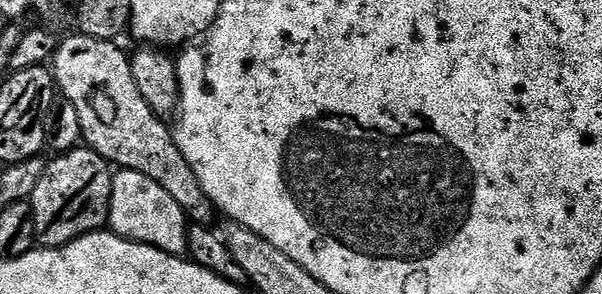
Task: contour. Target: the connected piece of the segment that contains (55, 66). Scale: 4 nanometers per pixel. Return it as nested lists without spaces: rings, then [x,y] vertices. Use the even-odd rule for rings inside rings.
[[[73,33],[69,39],[61,38],[55,53],[52,54],[50,60],[52,78],[56,80],[59,94],[68,98],[78,111],[83,142],[107,159],[109,164],[120,169],[137,171],[158,181],[158,185],[162,185],[162,189],[166,189],[166,193],[170,193],[170,197],[174,197],[174,201],[178,201],[185,216],[193,224],[211,224],[214,206],[208,199],[208,194],[204,192],[196,175],[190,169],[190,165],[182,157],[169,124],[167,127],[164,124],[167,122],[161,116],[156,115],[154,109],[150,109],[150,105],[146,105],[142,93],[138,93],[138,85],[134,82],[134,73],[132,72],[132,60],[129,52],[124,52],[119,47],[120,45],[119,42],[111,39],[95,39],[89,35]]]

